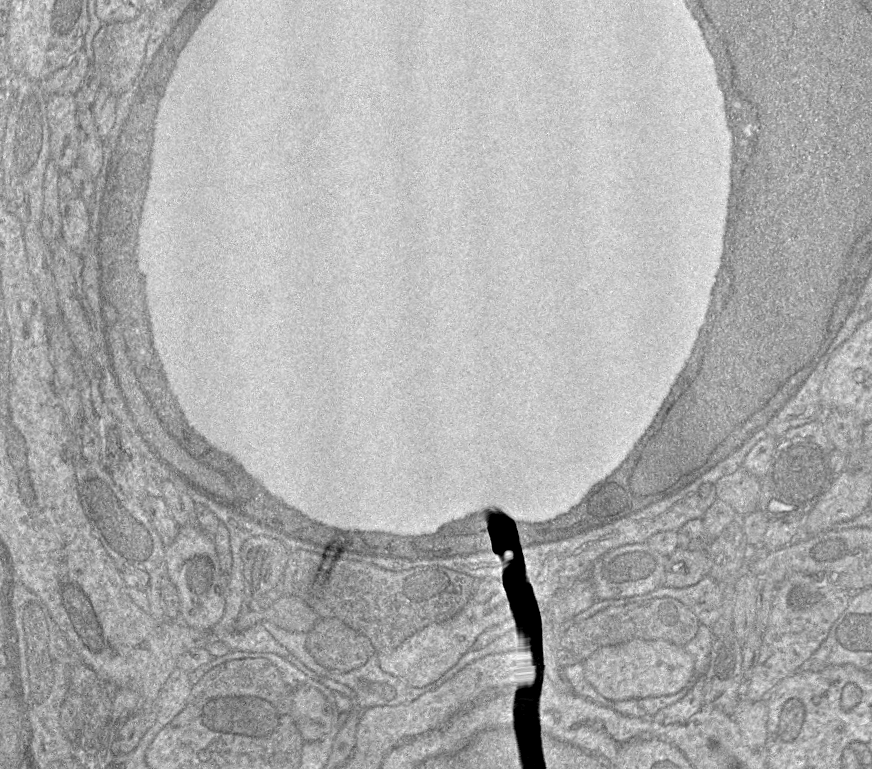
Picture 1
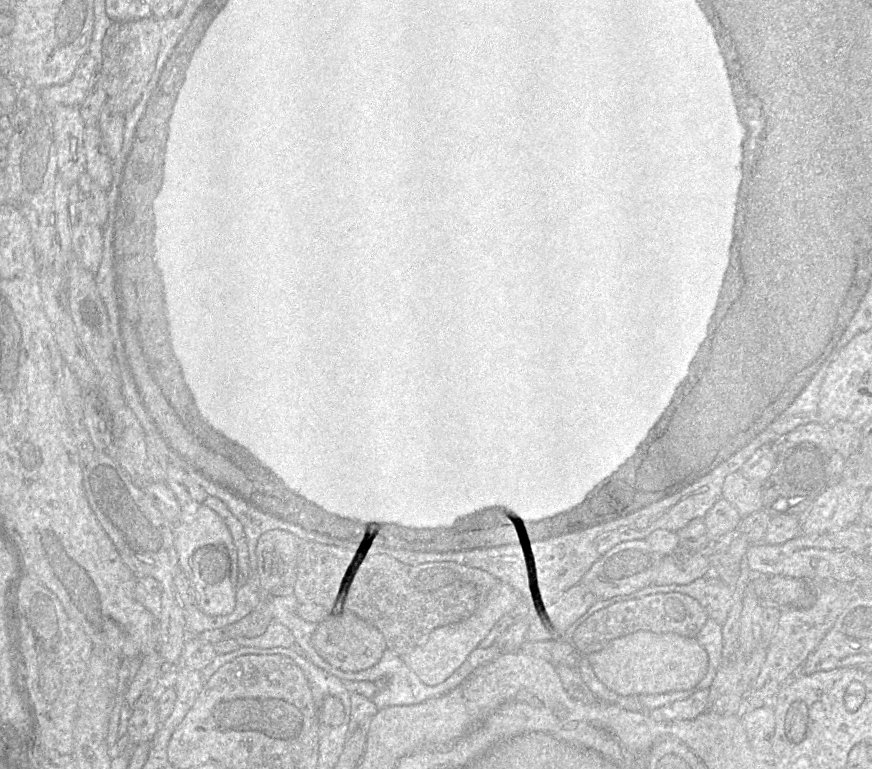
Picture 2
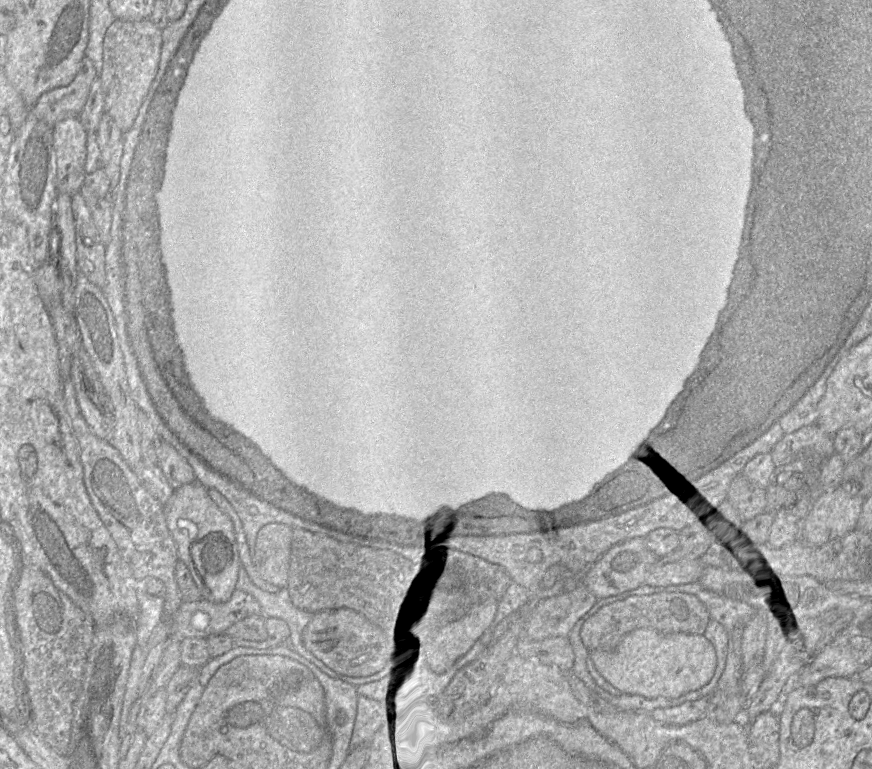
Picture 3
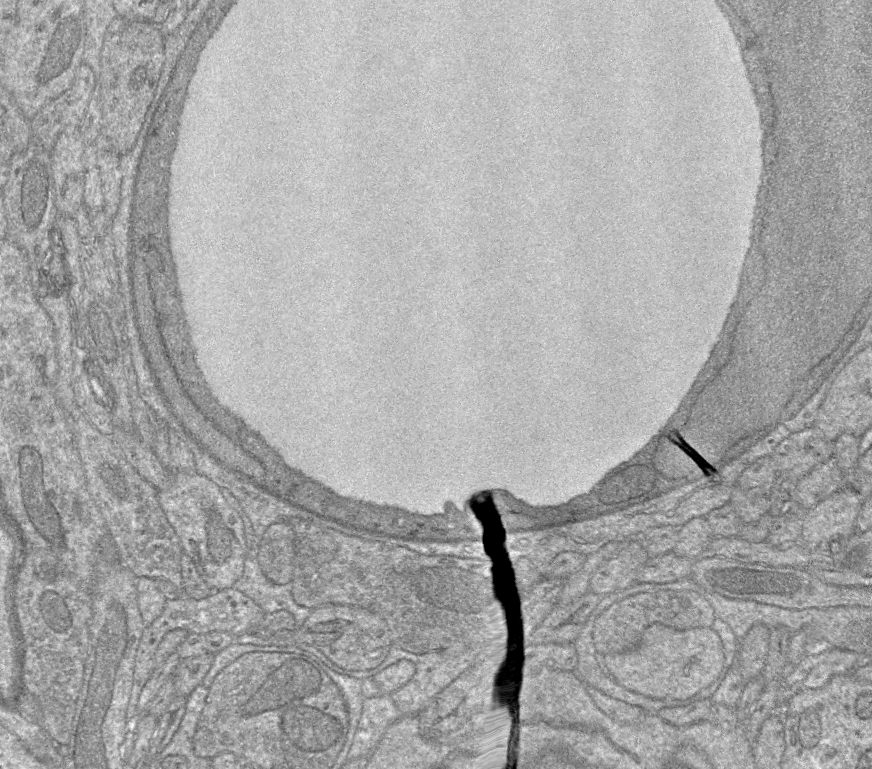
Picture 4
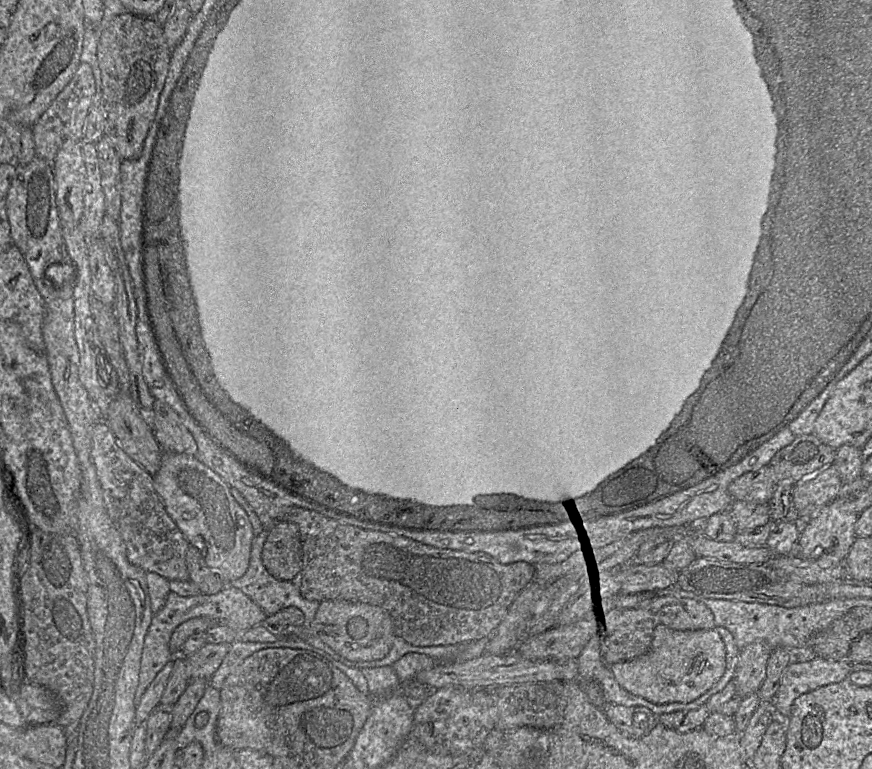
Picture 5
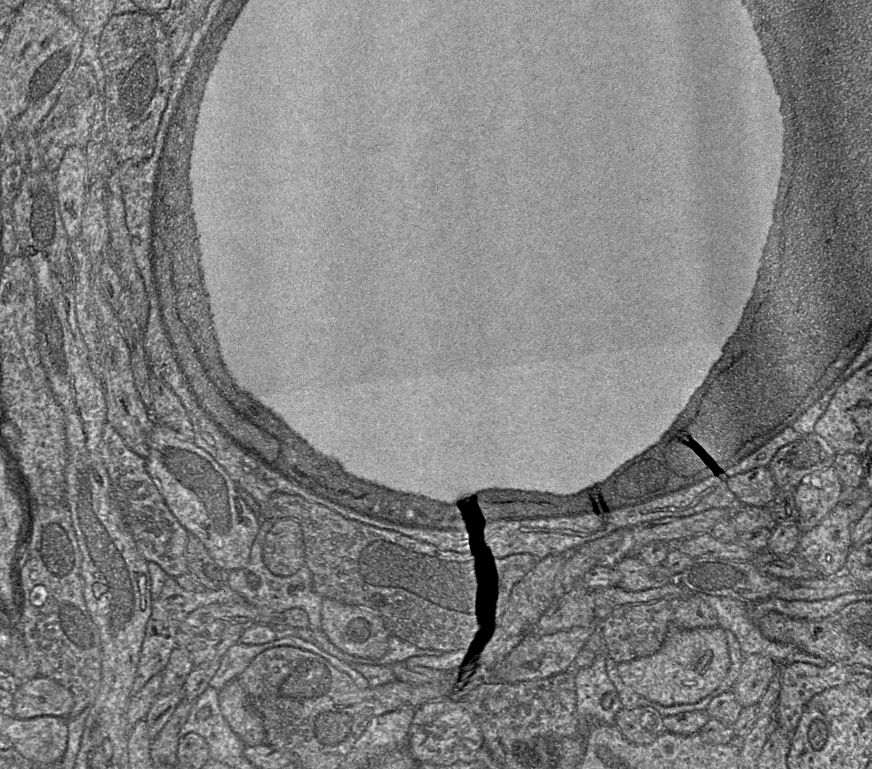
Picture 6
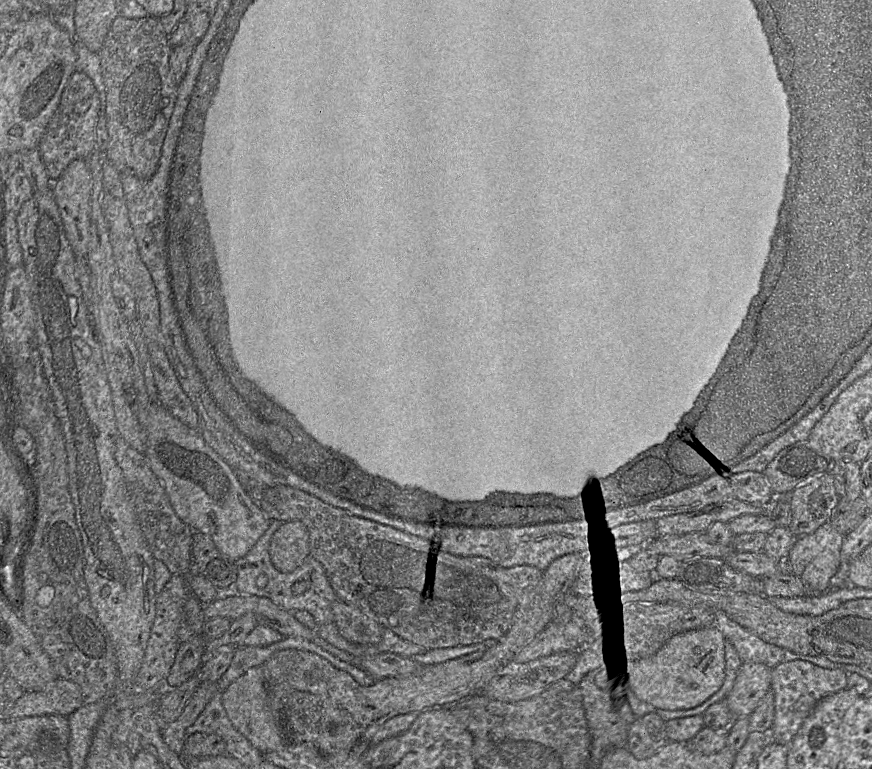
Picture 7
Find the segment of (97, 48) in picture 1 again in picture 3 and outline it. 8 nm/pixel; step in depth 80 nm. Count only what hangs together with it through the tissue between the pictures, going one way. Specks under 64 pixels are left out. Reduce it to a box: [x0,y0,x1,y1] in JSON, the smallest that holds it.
[99,18,162,133]

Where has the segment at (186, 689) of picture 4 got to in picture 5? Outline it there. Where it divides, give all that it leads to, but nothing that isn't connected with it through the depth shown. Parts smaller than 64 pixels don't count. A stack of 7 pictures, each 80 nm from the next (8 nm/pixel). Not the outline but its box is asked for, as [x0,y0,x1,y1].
[185,643,230,681]

